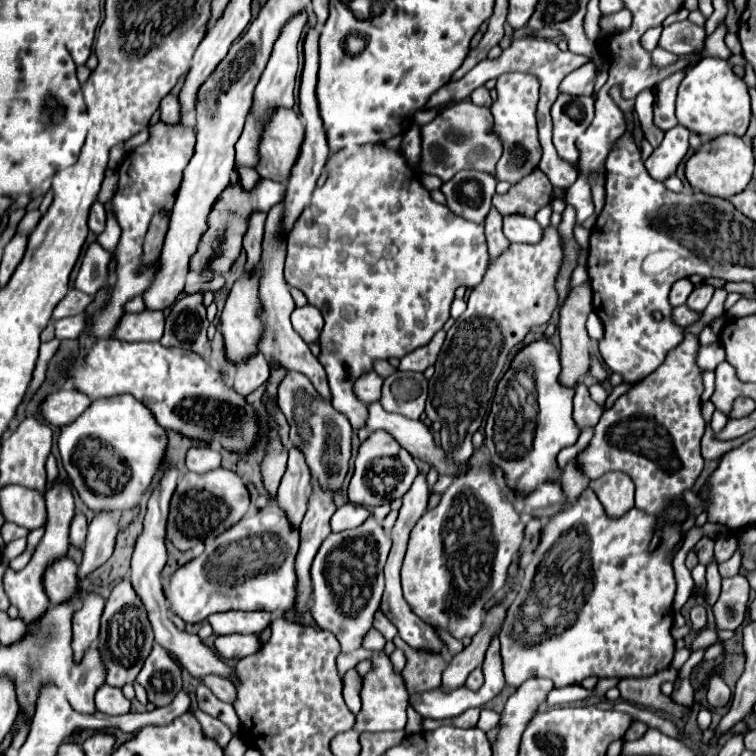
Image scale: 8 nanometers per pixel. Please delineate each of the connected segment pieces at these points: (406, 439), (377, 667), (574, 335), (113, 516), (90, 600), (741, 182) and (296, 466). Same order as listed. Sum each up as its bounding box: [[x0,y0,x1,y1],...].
[[366,401,466,477],[350,651,408,735],[558,283,592,387],[78,511,118,579],[72,593,104,663],[686,135,754,197],[276,447,310,527]]

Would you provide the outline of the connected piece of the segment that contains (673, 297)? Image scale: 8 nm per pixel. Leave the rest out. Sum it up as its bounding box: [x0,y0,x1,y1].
[668,279,694,307]

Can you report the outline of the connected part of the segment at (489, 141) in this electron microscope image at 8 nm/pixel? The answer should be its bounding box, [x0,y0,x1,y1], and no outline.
[418,101,502,181]

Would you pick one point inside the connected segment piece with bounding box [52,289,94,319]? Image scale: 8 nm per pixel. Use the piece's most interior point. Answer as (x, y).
(75, 302)

